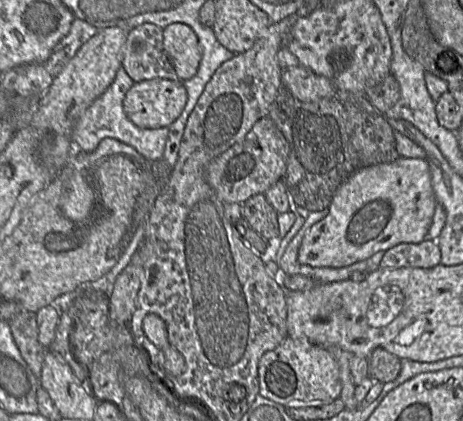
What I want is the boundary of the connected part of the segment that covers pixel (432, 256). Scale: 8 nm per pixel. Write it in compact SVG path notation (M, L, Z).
M436 240L400 243L384 252L379 268L432 268L440 260L441 251Z

